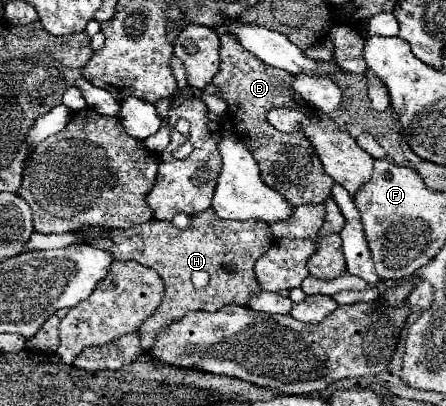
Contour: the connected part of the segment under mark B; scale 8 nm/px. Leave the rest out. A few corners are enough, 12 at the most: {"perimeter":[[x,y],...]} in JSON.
{"perimeter":[[221,35],[211,83],[261,179],[295,207],[335,181],[301,133],[273,107],[307,107],[293,77]]}

